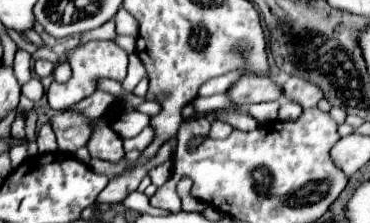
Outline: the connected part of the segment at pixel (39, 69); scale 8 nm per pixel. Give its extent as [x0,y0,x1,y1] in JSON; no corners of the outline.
[33,59,55,77]

